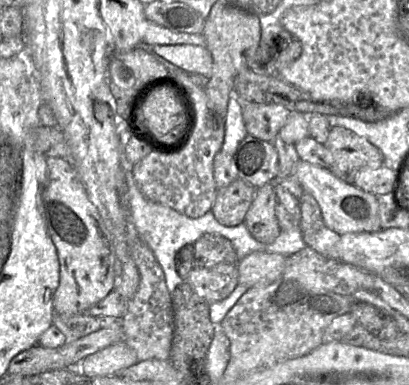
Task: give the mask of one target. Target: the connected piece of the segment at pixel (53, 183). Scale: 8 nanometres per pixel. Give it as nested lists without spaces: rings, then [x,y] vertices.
[[[47,157],[46,161],[48,181],[42,194],[43,213],[59,260],[59,285],[54,297],[54,313],[87,313],[93,305],[106,298],[115,288],[113,238],[105,227],[97,208],[90,201],[73,164],[61,157]]]

